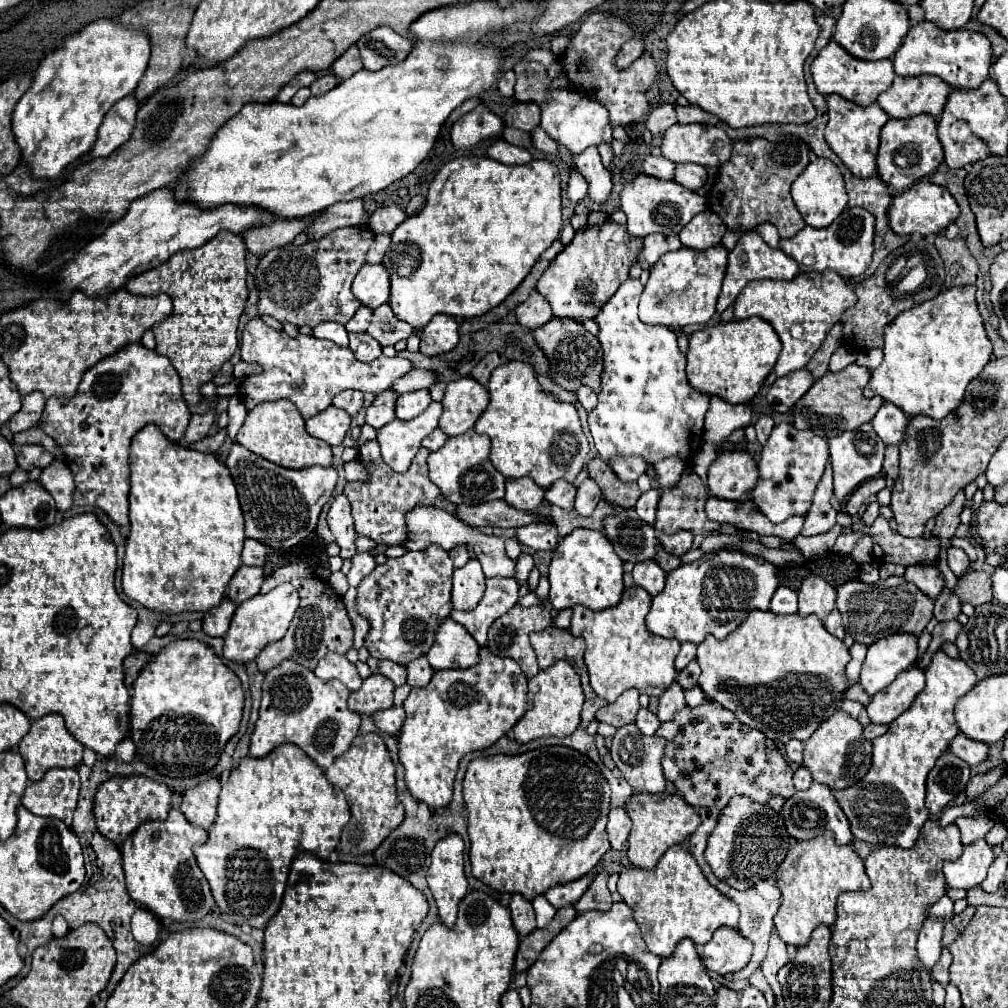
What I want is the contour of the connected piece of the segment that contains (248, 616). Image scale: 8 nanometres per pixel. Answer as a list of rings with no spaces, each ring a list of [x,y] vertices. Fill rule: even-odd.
[[[281,583],[279,587],[275,587],[273,591],[269,591],[267,595],[255,595],[251,599],[247,599],[245,603],[241,603],[235,609],[231,627],[225,635],[225,645],[223,645],[223,657],[229,661],[237,661],[237,663],[247,663],[253,661],[263,647],[267,647],[269,643],[275,643],[279,639],[283,639],[283,635],[289,629],[289,623],[295,615],[299,607],[299,595],[295,591],[295,587],[291,583]]]

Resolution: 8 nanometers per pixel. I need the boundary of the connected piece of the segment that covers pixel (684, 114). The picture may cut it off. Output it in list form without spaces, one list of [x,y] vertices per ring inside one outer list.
[[[677,105],[675,107],[677,111],[677,123],[701,123],[701,125],[717,125],[719,119],[707,111],[703,111],[701,107],[697,105]]]

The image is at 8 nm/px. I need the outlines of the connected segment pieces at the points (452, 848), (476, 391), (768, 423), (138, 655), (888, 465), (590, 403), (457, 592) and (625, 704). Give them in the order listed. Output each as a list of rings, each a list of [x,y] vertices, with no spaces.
[[[449,835],[435,845],[427,871],[427,885],[435,897],[441,921],[453,927],[457,905],[469,891],[463,871],[463,839],[459,835]]]
[[[463,377],[447,383],[441,405],[443,415],[439,419],[439,429],[447,435],[459,435],[475,425],[479,415],[489,405],[489,393],[475,379]]]
[[[761,417],[757,423],[755,423],[755,431],[757,431],[757,441],[761,443],[761,445],[765,445],[767,443],[767,439],[769,439],[769,435],[771,435],[771,429],[773,429],[773,419],[771,417]]]
[[[135,651],[135,653],[131,653],[131,655],[125,659],[123,671],[125,671],[125,685],[127,685],[129,689],[133,687],[137,675],[141,673],[141,669],[143,669],[149,661],[151,661],[151,655],[147,655],[147,653],[143,653],[143,651]]]
[[[889,445],[885,449],[885,463],[883,463],[883,473],[891,479],[897,477],[899,471],[899,447],[897,445]]]
[[[581,387],[581,389],[577,391],[577,397],[579,397],[579,403],[585,407],[587,413],[591,413],[591,411],[595,409],[595,405],[597,405],[597,395],[591,393],[589,387]]]
[[[471,559],[461,569],[455,569],[453,575],[453,607],[455,609],[475,609],[481,601],[485,591],[485,575],[481,571],[481,563],[477,559]]]
[[[629,689],[615,703],[609,703],[609,705],[601,707],[597,711],[595,719],[599,723],[609,723],[615,729],[619,729],[619,727],[625,727],[629,723],[635,723],[637,711],[639,711],[639,691]]]

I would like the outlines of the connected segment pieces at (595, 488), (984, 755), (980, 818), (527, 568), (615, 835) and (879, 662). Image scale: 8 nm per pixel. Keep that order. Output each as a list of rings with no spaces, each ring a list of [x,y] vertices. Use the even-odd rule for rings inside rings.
[[[587,477],[579,487],[577,487],[577,495],[575,495],[575,509],[581,513],[581,515],[589,515],[597,503],[601,501],[601,489],[599,485]]]
[[[959,733],[953,739],[949,751],[955,753],[959,759],[963,759],[969,765],[979,765],[983,761],[989,761],[989,745],[983,745],[979,741],[973,741],[973,739],[965,737],[963,733]]]
[[[979,813],[973,817],[957,817],[955,825],[961,831],[961,843],[969,845],[979,837],[985,837],[989,833],[989,829],[993,827],[995,819],[989,813]]]
[[[523,553],[519,557],[519,561],[517,561],[517,571],[515,571],[515,577],[517,577],[517,583],[519,585],[525,585],[527,583],[531,569],[533,569],[533,557],[527,555],[527,553]]]
[[[613,807],[607,821],[607,835],[611,841],[611,849],[623,849],[627,845],[631,829],[631,819],[623,807]]]
[[[895,633],[875,641],[865,657],[859,683],[869,695],[887,687],[901,671],[917,659],[917,635]]]

